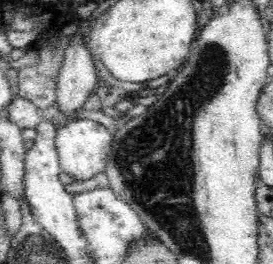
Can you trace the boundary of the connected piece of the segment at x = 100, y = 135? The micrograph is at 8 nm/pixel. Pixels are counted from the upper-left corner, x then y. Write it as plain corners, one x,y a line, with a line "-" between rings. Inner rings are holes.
90,119
70,121
57,131
55,144
62,173
68,173
73,181
86,181
102,173
107,168
108,154
111,150
113,136
109,130

